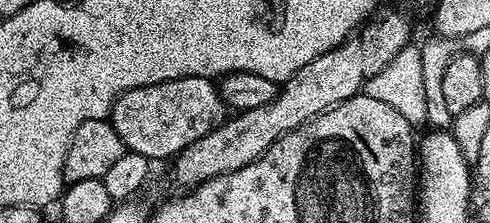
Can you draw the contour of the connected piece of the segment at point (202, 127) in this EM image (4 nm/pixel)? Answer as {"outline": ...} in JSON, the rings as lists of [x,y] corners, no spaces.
{"outline":[[[182,77],[122,93],[118,101],[114,101],[110,122],[127,150],[142,153],[142,157],[156,161],[171,160],[179,155],[182,149],[219,127],[225,115],[225,101],[212,79]]]}

